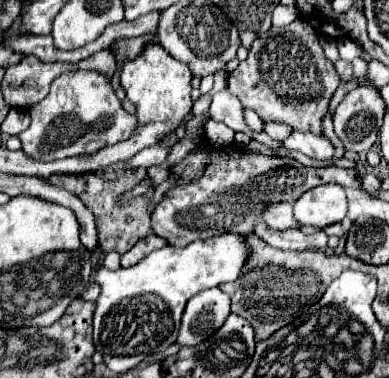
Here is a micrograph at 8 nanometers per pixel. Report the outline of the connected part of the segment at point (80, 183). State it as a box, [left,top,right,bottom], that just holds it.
[45,164,151,252]

